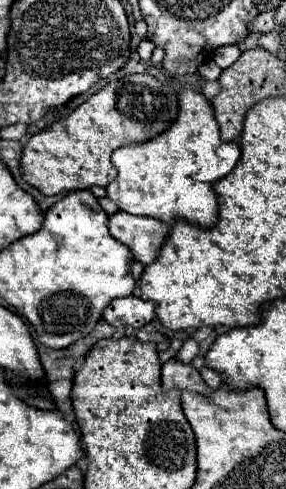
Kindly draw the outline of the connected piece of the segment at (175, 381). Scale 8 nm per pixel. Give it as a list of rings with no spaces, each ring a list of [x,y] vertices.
[[[177,357],[163,363],[161,383],[163,383],[165,391],[169,391],[173,387],[195,391],[201,395],[207,395],[207,391],[209,391],[209,385],[203,381],[201,373],[191,363],[181,363]]]

